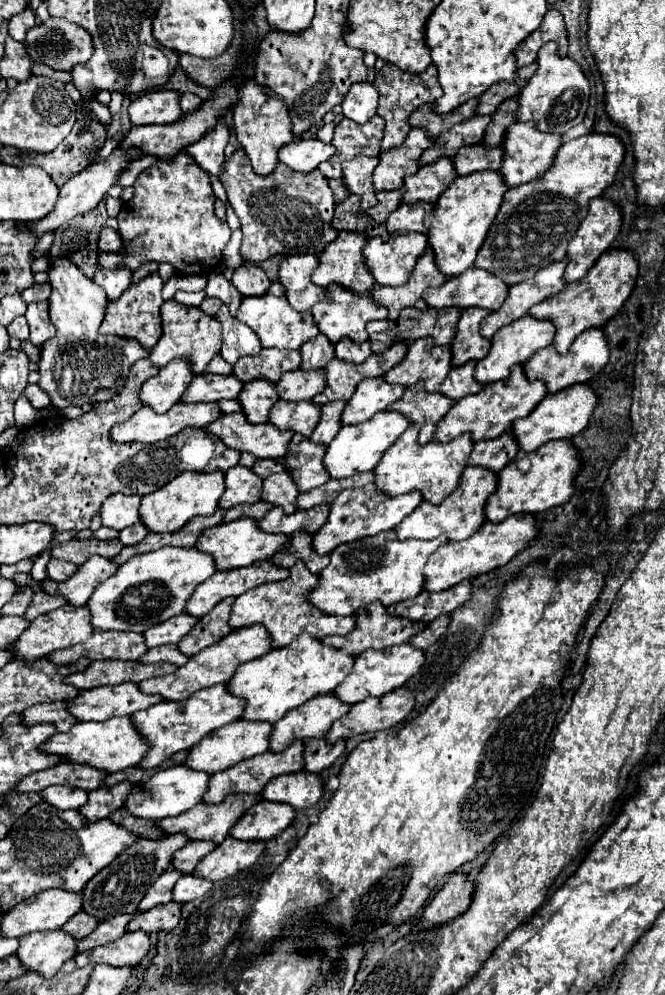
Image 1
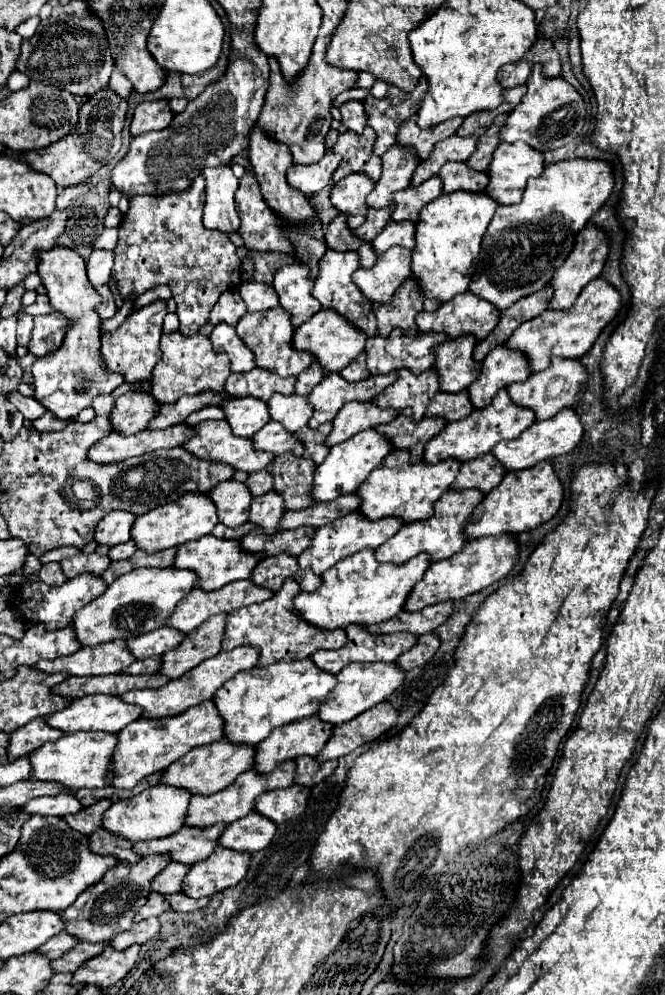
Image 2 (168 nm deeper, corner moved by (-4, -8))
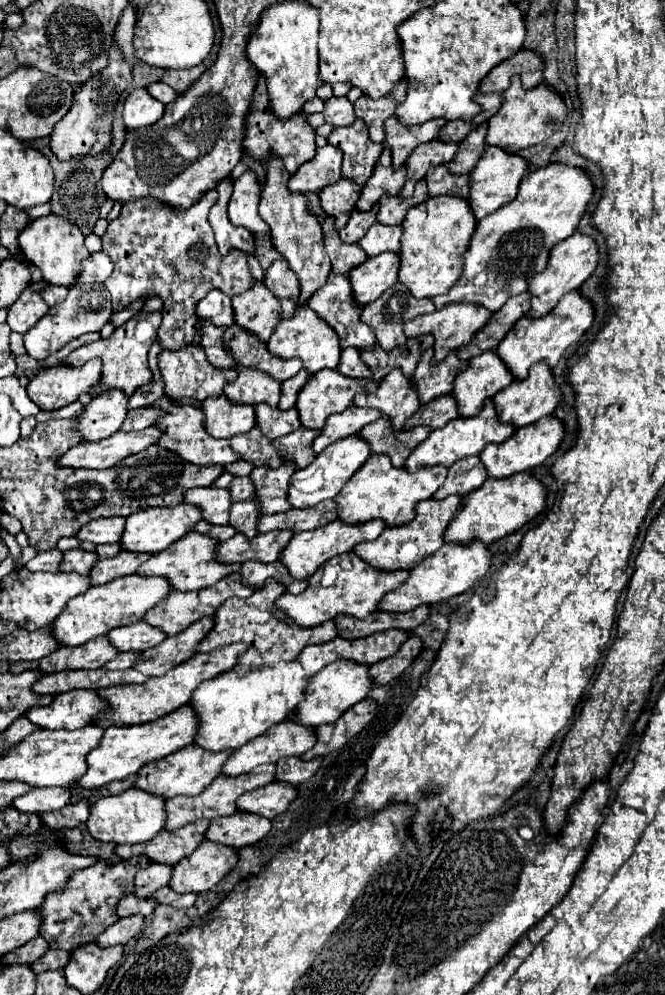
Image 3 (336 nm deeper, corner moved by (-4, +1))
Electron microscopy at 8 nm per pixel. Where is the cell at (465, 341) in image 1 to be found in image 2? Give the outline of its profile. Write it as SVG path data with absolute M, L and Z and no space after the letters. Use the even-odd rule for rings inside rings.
M472 336L448 340L434 350L434 370L440 380L440 392L456 394L466 390L468 384L480 374L480 364L472 360L476 340Z

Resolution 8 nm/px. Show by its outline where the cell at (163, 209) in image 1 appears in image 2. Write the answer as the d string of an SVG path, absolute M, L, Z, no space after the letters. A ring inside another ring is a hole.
M198 176L190 190L164 196L136 196L118 228L118 246L114 248L112 280L122 296L138 298L146 290L166 284L176 300L180 318L180 334L192 336L206 324L208 310L226 290L238 288L242 282L240 258L236 246L226 234L206 230L202 224L202 208L206 200L204 176Z

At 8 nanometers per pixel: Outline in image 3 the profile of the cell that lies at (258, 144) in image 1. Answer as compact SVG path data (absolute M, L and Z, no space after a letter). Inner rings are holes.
M268 157L268 161L264 161L264 167L266 167L266 181L262 189L260 217L270 227L274 247L280 249L290 269L300 279L300 289L302 289L300 305L304 305L308 297L326 283L326 277L330 273L330 261L328 261L328 253L324 253L324 237L320 233L320 221L314 213L310 213L308 197L304 193L292 193L288 189L290 175L286 173L280 157Z

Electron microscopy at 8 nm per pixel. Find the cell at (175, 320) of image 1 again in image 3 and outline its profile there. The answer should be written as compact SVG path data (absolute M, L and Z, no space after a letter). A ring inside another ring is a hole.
M186 345L176 351L164 349L158 355L158 369L162 373L164 391L170 399L194 397L194 399L204 401L206 397L218 397L222 393L224 383L236 379L234 369L214 369L214 365L208 365L208 359L204 357L204 349L200 345Z

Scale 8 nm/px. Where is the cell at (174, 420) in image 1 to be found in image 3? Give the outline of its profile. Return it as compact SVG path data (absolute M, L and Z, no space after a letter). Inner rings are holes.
M152 425L144 431L118 431L108 439L100 441L84 441L72 449L68 449L60 457L62 467L88 467L88 469L106 469L120 463L124 457L134 455L150 445L154 445L162 437L162 431Z

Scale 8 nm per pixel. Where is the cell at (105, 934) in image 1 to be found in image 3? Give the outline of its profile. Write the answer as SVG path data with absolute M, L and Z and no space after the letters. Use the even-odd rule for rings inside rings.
M50 949L48 953L44 953L44 957L40 957L36 963L32 963L32 969L36 973L48 971L48 969L64 969L64 965L68 965L68 961L70 961L70 951Z

